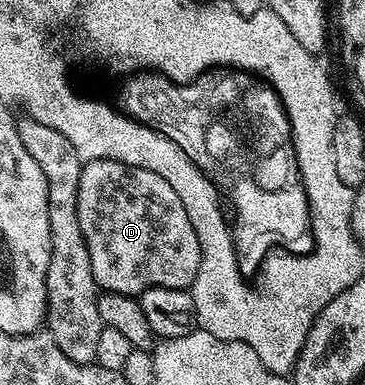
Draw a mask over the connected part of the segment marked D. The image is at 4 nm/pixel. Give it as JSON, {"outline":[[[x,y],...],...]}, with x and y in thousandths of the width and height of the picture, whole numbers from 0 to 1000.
{"outline":[[[247,413],[214,460],[214,584],[277,758],[381,771],[414,745],[523,748],[553,678],[542,605],[447,460],[411,439],[299,413]]]}

